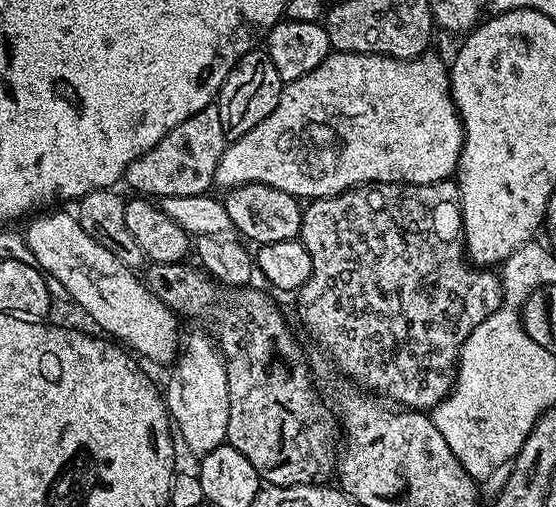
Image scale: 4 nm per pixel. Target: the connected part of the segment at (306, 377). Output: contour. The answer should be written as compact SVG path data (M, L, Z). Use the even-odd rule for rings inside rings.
M186 262L181 264L151 263L145 269L144 279L148 290L152 290L152 294L156 294L156 298L166 301L174 309L175 313L183 314L182 312L187 312L190 316L203 316L208 323L215 324L218 327L216 344L226 361L226 373L228 374L228 430L226 431L226 443L233 446L236 450L240 450L240 454L244 454L244 458L248 458L248 462L252 462L259 481L265 482L267 485L296 486L297 484L326 484L329 481L329 476L331 479L336 472L336 457L340 452L340 432L336 427L336 420L332 415L331 409L329 412L322 405L322 400L318 397L317 390L314 389L314 380L310 377L310 368L306 365L306 356L302 353L302 348L298 345L298 340L294 337L293 330L286 325L285 314L278 309L278 304L269 296L269 294L271 295L269 291L266 291L267 293L257 292L254 286L247 286L237 289L233 293L235 296L230 300L232 292L229 287L219 287L205 271L199 270L197 267L194 267L195 269L189 268L188 265L189 263Z

